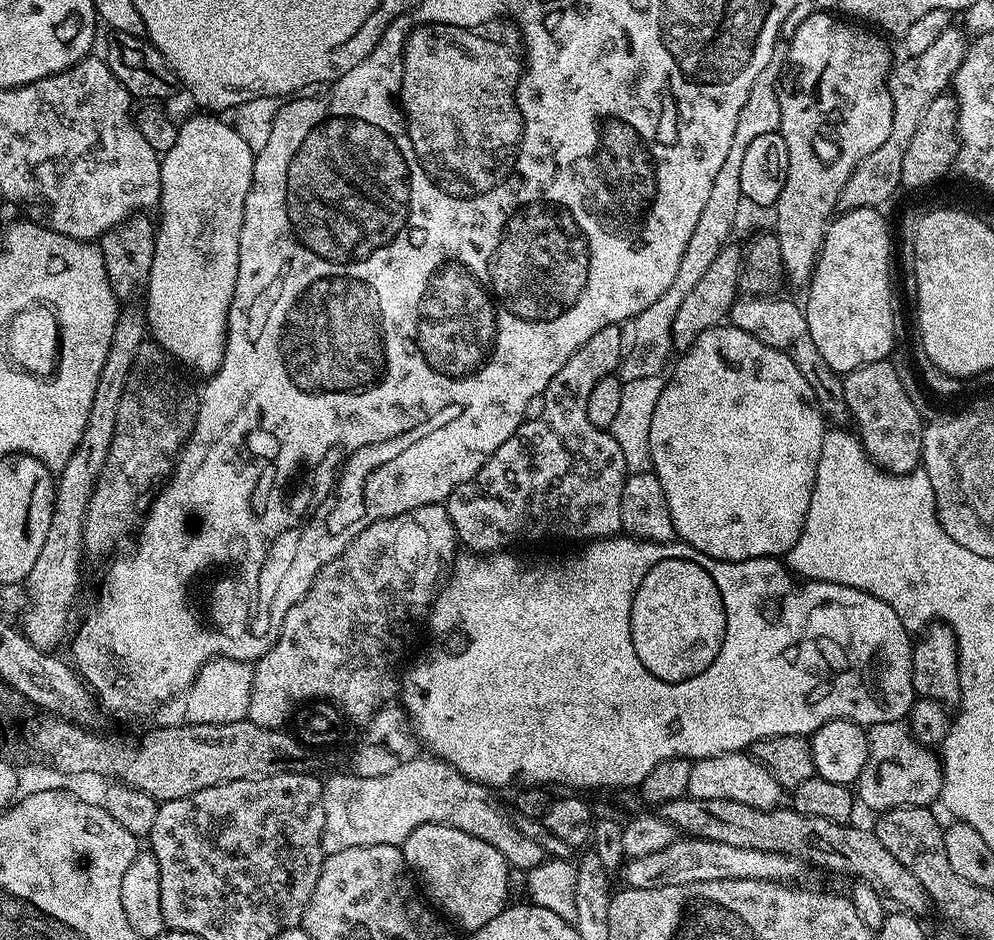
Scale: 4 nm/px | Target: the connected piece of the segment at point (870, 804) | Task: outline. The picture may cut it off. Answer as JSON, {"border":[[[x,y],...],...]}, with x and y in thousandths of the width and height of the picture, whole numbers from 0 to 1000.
{"border":[[[891,768],[879,770],[872,776],[873,780],[873,805],[871,815],[867,815],[867,823],[861,829],[859,835],[860,846],[873,860],[878,860],[881,866],[893,864],[897,860],[928,860],[937,856],[945,848],[948,840],[948,828],[950,818],[945,803],[942,804],[933,791],[925,791],[913,777],[912,769]]]}

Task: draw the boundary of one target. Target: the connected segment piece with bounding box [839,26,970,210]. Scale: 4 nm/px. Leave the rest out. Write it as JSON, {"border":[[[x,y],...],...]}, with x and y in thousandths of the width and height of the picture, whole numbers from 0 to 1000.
{"border":[[[959,28],[948,32],[947,38],[928,57],[909,60],[902,63],[893,79],[893,99],[897,105],[897,127],[895,143],[891,151],[879,160],[879,164],[871,164],[867,172],[851,189],[851,198],[847,198],[844,220],[884,222],[901,203],[906,203],[907,167],[911,165],[911,155],[915,155],[915,147],[920,147],[920,138],[924,138],[924,130],[928,121],[932,121],[932,113],[940,109],[942,102],[949,102],[955,97],[958,80],[968,70],[970,60],[976,50],[976,43],[965,29]]]}

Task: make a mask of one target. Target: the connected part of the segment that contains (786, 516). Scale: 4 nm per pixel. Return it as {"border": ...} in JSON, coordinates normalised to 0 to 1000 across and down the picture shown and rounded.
{"border":[[[735,347],[710,351],[702,360],[702,364],[698,364],[698,368],[683,382],[680,393],[679,387],[675,393],[676,401],[671,401],[666,423],[662,423],[662,432],[658,432],[658,446],[654,449],[656,501],[660,503],[662,513],[666,513],[666,521],[670,521],[670,538],[674,538],[674,551],[678,555],[681,571],[714,594],[733,596],[739,600],[747,596],[762,596],[768,591],[788,593],[807,568],[811,543],[815,543],[819,509],[823,504],[823,483],[827,483],[827,466],[831,459],[831,448],[821,430],[819,415],[815,415],[815,406],[807,402],[803,389],[799,389],[799,385],[795,385],[791,377],[763,364],[763,360],[751,355],[751,351]]]}

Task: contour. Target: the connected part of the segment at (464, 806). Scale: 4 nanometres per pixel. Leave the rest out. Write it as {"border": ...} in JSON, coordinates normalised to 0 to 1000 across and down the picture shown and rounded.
{"border":[[[424,802],[419,807],[400,815],[400,819],[392,819],[392,823],[384,823],[384,828],[364,828],[347,823],[334,826],[326,830],[326,905],[333,909],[340,904],[352,904],[356,900],[384,900],[385,898],[405,899],[416,883],[426,877],[452,877],[461,883],[469,883],[469,887],[477,887],[477,891],[485,891],[485,896],[493,896],[501,909],[515,923],[535,924],[549,915],[549,907],[541,896],[533,896],[521,883],[518,871],[507,865],[505,856],[499,852],[500,844],[492,839],[490,834],[482,834],[469,828],[457,815],[448,809],[440,809],[434,802]]]}

